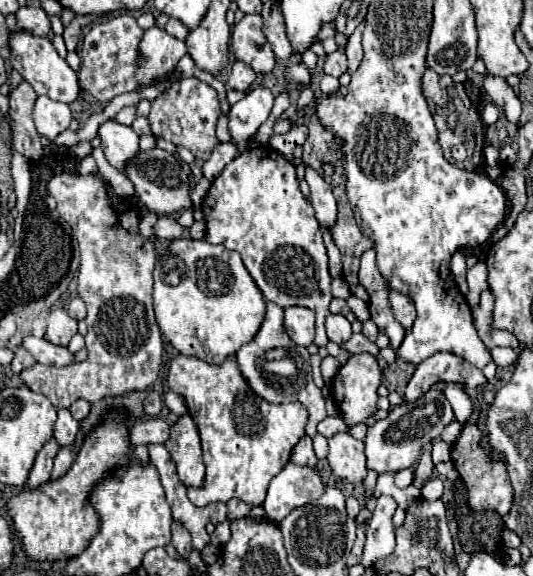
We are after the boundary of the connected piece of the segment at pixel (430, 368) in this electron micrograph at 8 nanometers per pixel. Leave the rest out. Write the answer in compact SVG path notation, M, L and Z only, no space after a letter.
M438 351L416 367L406 387L406 401L416 401L438 381L460 383L466 387L480 387L486 383L486 377L478 367L474 367L466 359L454 353Z

